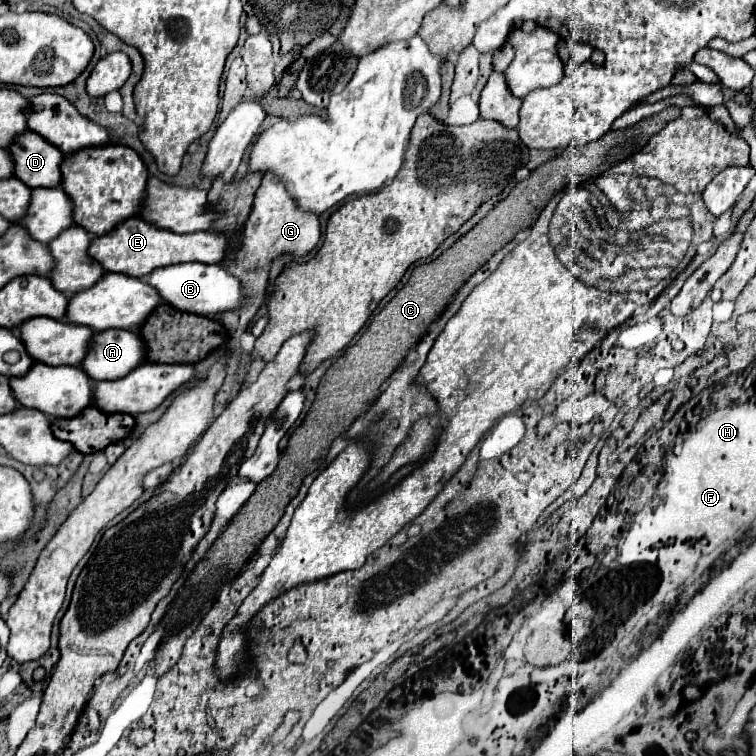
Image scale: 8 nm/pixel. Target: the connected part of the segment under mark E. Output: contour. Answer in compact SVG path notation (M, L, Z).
M135 216L129 218L129 222L117 226L117 230L113 230L111 234L95 238L93 246L89 248L89 254L97 258L97 262L101 262L107 272L119 272L119 274L143 278L157 268L181 264L181 262L219 264L223 262L227 250L229 250L229 236L225 232L203 230L193 234L177 234L165 228L157 228L155 224L149 224L147 220Z

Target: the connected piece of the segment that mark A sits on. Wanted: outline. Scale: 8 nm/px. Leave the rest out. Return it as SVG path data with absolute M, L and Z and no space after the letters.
M103 330L95 332L81 368L97 382L119 380L145 360L145 342L141 342L139 332Z

